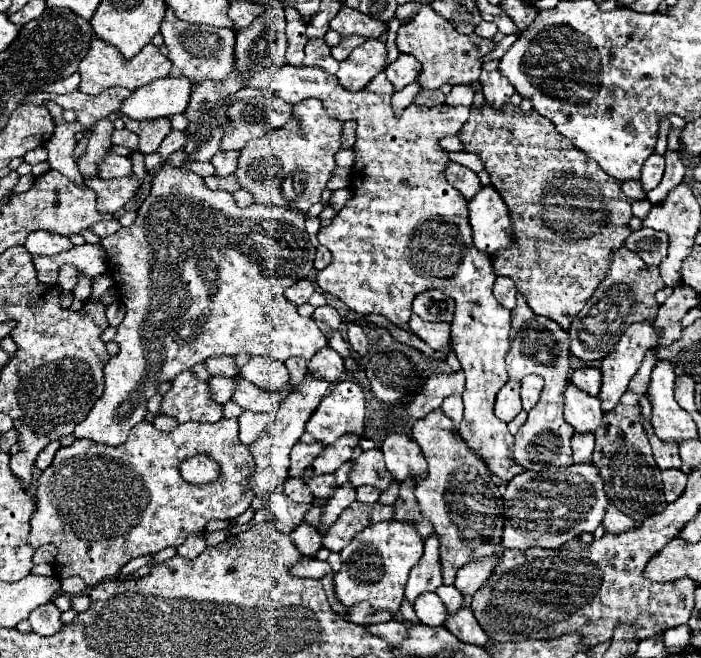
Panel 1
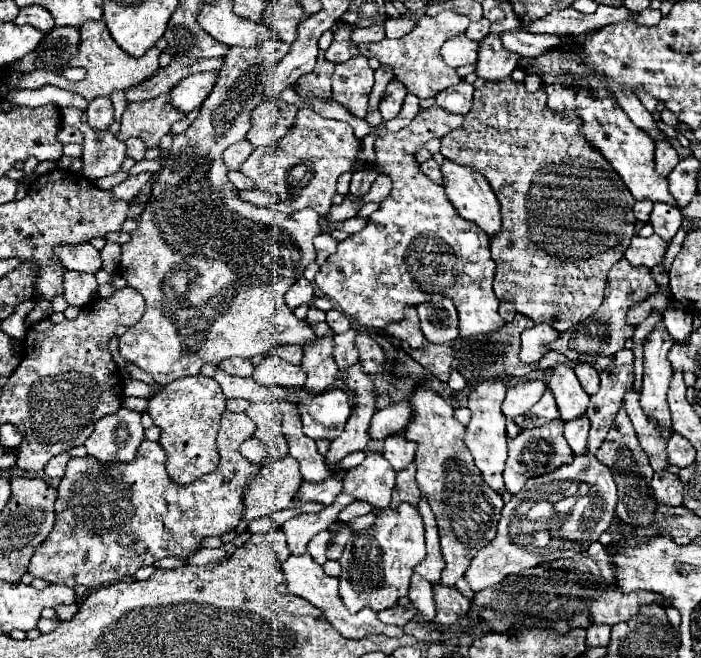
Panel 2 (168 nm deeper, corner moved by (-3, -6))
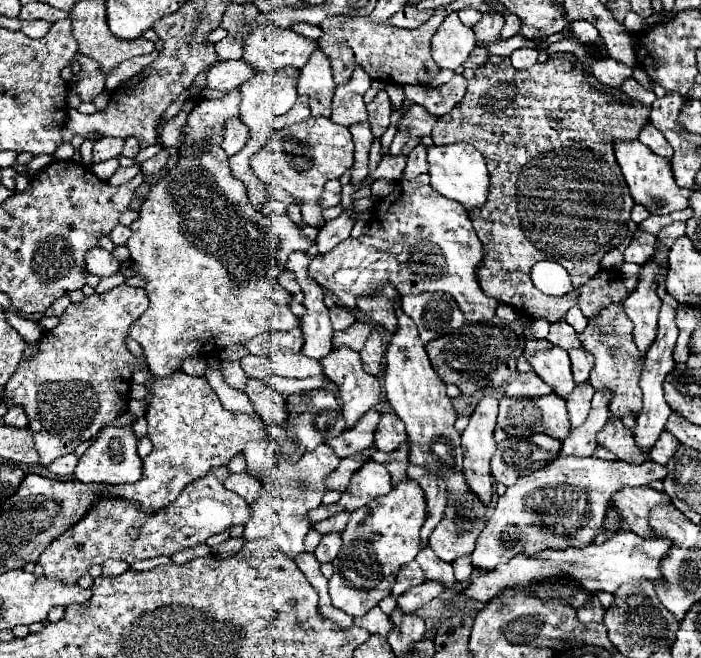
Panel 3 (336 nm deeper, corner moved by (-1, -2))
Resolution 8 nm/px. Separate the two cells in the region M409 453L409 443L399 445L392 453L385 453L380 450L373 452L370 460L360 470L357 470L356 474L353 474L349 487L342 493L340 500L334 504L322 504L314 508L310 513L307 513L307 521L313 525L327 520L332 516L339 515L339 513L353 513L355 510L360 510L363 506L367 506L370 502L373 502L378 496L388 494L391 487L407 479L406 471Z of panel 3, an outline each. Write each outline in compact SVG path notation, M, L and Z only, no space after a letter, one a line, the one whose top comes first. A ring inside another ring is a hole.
M404 443L403 445L399 445L392 453L385 453L377 450L376 452L373 452L370 459L385 466L385 469L387 469L387 472L391 475L392 485L394 486L399 484L399 482L405 481L408 477L406 471L409 453L409 443Z
M370 459L353 474L349 487L338 502L314 508L307 513L307 521L313 525L339 513L353 513L373 502L378 496L388 494L391 487L392 478L385 466Z

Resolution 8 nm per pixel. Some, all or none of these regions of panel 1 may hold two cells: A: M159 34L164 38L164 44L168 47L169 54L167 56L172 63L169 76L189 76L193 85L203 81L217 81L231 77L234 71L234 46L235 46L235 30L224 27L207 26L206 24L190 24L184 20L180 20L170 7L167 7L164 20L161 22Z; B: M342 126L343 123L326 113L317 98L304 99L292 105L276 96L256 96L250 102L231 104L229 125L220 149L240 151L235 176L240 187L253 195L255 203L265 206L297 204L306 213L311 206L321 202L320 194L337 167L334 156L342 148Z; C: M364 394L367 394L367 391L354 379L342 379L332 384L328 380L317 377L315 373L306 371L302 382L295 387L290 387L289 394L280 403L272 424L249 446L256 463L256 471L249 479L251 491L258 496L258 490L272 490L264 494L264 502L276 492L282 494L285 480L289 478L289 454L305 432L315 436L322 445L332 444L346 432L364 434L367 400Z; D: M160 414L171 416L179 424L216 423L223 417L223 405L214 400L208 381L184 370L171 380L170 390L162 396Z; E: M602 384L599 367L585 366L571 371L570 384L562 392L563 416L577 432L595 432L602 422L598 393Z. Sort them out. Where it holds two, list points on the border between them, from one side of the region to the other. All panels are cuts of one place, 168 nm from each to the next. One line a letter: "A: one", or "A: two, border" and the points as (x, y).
A: one
B: two, border (293, 105), (291, 115), (285, 123), (261, 137), (250, 140), (238, 150)
C: two, border (332, 384), (305, 422), (305, 431)
D: one
E: two, border (570, 383), (583, 391), (596, 397)

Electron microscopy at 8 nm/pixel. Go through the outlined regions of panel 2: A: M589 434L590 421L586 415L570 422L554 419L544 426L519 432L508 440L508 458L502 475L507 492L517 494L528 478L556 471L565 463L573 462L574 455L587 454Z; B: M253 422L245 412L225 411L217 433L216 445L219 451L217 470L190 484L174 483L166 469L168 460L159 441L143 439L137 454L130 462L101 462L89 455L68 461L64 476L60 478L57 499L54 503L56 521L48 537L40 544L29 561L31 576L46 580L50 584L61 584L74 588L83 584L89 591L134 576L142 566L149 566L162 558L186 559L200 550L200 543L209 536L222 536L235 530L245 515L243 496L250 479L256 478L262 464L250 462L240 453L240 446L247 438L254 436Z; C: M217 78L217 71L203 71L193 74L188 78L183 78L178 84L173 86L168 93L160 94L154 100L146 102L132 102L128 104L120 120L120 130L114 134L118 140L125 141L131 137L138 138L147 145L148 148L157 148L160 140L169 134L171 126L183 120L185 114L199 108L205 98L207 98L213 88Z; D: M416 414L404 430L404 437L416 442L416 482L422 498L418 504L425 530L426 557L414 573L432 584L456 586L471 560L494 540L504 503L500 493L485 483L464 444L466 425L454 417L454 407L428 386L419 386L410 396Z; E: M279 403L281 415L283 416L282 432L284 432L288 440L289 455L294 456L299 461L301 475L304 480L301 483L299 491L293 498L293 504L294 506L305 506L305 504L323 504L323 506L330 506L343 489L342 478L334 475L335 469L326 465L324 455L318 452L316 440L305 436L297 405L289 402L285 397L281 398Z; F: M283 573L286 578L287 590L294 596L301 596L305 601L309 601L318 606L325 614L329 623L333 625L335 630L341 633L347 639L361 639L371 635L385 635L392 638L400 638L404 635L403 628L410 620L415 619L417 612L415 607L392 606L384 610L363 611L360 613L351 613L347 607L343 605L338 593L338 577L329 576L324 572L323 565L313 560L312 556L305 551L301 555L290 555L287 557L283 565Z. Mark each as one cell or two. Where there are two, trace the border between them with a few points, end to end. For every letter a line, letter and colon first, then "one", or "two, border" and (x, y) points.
A: two, border (565, 422), (563, 424), (563, 434), (573, 455)
B: one
C: two, border (168, 93), (167, 101), (184, 114)
D: two, border (422, 497), (426, 499), (436, 521), (440, 554), (444, 561), (440, 582)
E: two, border (334, 475), (321, 482), (304, 481)
F: two, border (376, 613), (376, 616), (381, 621), (401, 627)

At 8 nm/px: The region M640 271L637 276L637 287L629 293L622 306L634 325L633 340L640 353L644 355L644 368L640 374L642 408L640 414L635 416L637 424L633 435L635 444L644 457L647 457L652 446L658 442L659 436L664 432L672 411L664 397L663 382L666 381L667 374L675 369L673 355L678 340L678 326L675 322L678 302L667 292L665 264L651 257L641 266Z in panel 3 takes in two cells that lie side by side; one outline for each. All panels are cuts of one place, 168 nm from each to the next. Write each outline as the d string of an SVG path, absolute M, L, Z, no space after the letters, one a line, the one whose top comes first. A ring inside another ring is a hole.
M651 257L641 266L637 287L630 292L622 306L633 322L633 340L640 353L646 354L656 338L657 323L662 300L658 296L658 277L664 275L666 266Z
M667 275L658 277L658 296L661 297L662 305L659 311L656 338L651 344L650 350L644 355L644 368L640 374L640 390L642 391L642 408L640 414L636 415L636 426L634 432L635 444L639 447L644 457L650 453L652 446L658 442L659 436L664 432L667 425L667 419L671 414L671 407L667 404L664 397L663 382L666 381L667 374L675 369L675 361L673 359L674 349L678 340L678 326L675 322L676 309L678 302L668 294L665 284Z

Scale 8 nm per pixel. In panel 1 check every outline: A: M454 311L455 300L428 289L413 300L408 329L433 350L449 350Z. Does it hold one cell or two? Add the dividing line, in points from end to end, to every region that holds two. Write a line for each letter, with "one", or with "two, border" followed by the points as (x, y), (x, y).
A: two, border (412, 313), (416, 313), (424, 320), (449, 322), (451, 324)

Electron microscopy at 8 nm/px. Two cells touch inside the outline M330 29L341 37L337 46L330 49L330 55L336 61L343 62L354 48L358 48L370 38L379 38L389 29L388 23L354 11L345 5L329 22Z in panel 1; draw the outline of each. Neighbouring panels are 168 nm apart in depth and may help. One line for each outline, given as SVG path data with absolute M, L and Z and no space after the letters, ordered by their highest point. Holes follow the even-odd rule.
M345 5L340 7L340 11L330 20L329 25L340 37L356 34L366 39L379 38L389 29L388 23Z
M356 34L351 36L341 36L341 40L339 40L338 45L331 47L330 55L332 55L338 63L343 62L343 60L346 60L346 57L350 55L350 52L352 52L354 48L361 46L366 42L366 40L366 37Z

